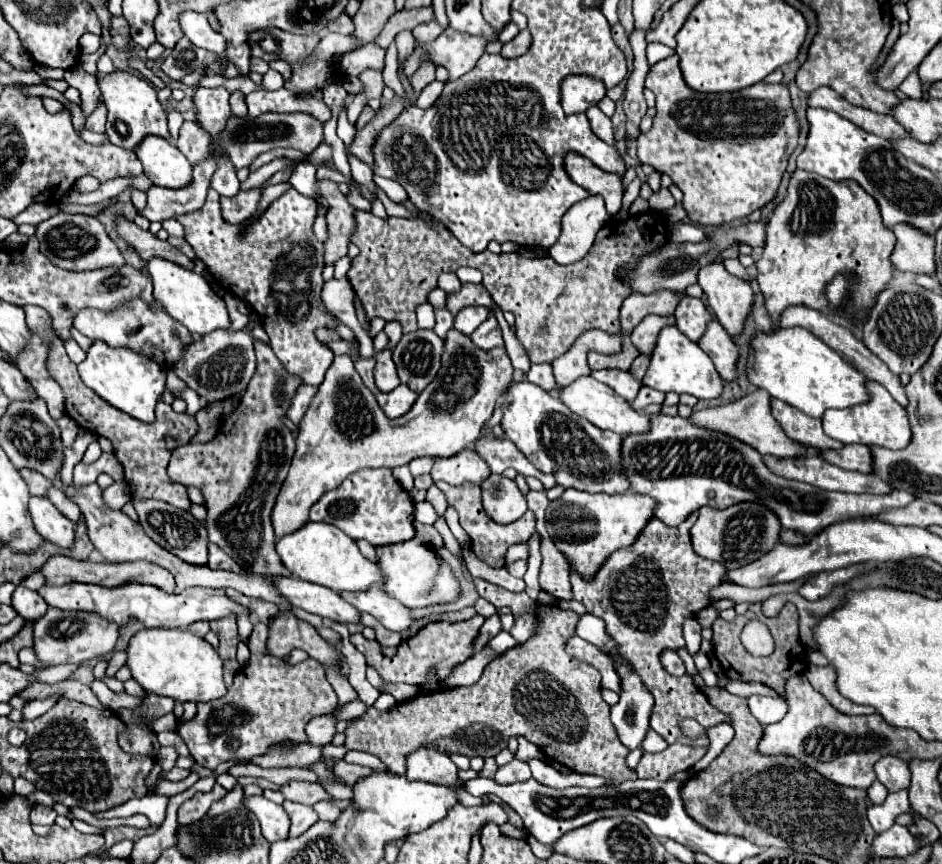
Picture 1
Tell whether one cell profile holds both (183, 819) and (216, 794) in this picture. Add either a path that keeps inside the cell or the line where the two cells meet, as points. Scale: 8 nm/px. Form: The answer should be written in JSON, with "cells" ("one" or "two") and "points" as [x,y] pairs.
{"cells":"one","points":[[198,815],[201,808]]}

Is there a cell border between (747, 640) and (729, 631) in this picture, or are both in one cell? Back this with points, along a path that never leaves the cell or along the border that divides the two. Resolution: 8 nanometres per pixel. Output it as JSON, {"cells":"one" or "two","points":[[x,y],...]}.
{"cells":"two","points":[[741,633],[741,641],[744,645],[745,651],[748,651],[750,652],[750,654],[753,654],[757,657],[770,656]]}

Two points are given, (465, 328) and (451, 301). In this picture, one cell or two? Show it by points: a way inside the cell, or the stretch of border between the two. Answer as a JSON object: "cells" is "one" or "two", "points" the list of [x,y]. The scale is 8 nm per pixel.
{"cells":"two","points":[[454,316],[462,308],[467,308],[470,306],[483,306],[484,308],[487,308],[491,313]]}

